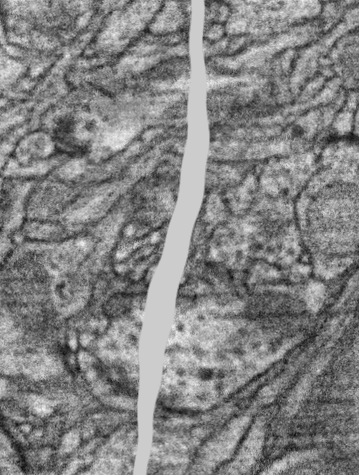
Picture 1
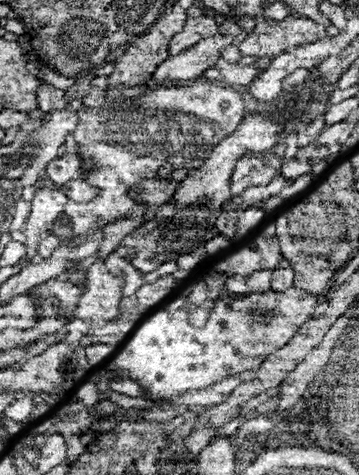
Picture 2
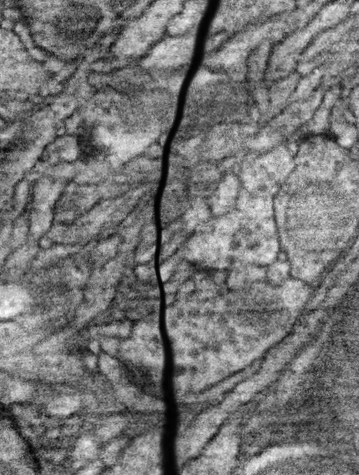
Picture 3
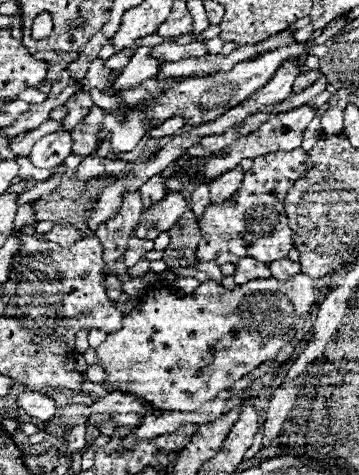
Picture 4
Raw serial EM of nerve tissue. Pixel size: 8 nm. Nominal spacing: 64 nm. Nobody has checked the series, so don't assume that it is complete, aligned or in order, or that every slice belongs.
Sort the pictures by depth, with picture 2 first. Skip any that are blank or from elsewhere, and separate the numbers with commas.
2, 3, 1, 4

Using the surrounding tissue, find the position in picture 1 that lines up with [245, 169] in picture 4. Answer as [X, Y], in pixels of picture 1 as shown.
[259, 171]

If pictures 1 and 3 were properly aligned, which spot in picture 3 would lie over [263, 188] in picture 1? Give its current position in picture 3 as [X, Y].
[242, 185]

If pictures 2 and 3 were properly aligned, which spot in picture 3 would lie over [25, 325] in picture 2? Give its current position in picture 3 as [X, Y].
[34, 311]

